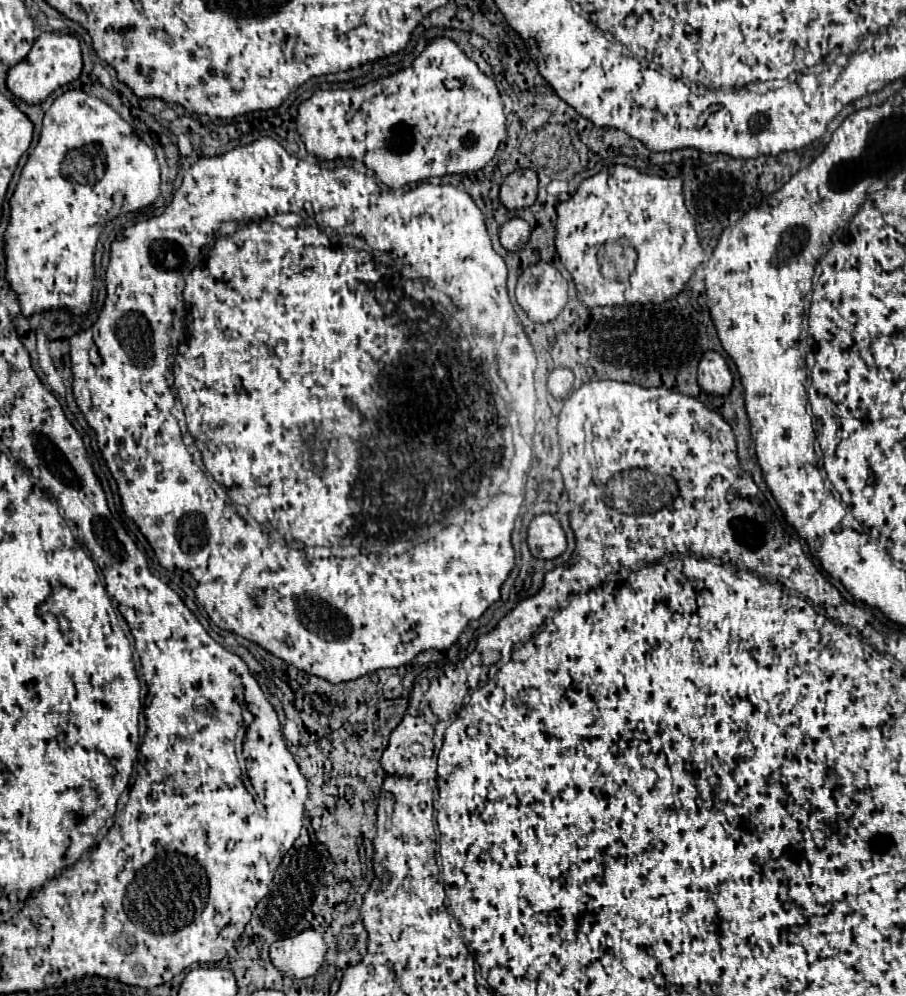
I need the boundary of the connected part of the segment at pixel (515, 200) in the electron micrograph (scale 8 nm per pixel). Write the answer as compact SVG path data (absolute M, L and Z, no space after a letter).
M530 168L512 172L500 188L500 202L508 210L532 206L536 202L536 196L538 196L538 176Z

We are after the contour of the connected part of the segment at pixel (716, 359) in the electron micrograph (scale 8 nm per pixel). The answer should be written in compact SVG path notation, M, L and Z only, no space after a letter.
M706 352L698 364L698 384L708 394L724 396L732 388L732 374L718 352Z

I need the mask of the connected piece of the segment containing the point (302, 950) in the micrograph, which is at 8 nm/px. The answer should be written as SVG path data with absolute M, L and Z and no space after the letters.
M304 930L294 938L274 942L270 960L286 976L303 979L315 975L324 962L327 946L316 930Z

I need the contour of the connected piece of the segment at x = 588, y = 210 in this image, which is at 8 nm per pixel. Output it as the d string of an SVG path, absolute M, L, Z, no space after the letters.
M612 166L584 180L576 194L558 206L556 252L578 288L578 298L588 306L660 304L676 296L702 260L702 248L682 196L682 178L646 176L628 166Z

